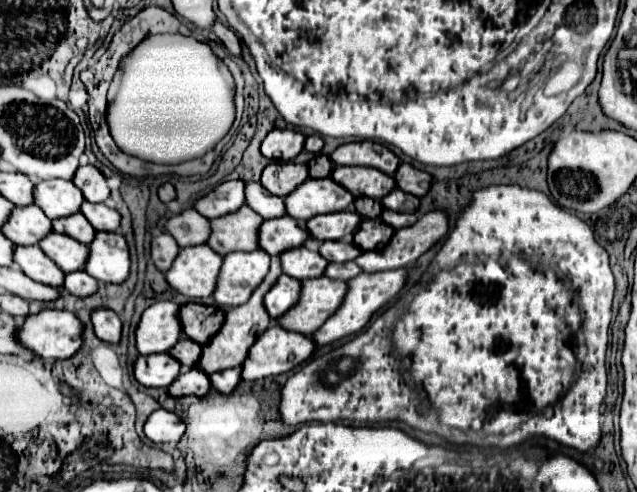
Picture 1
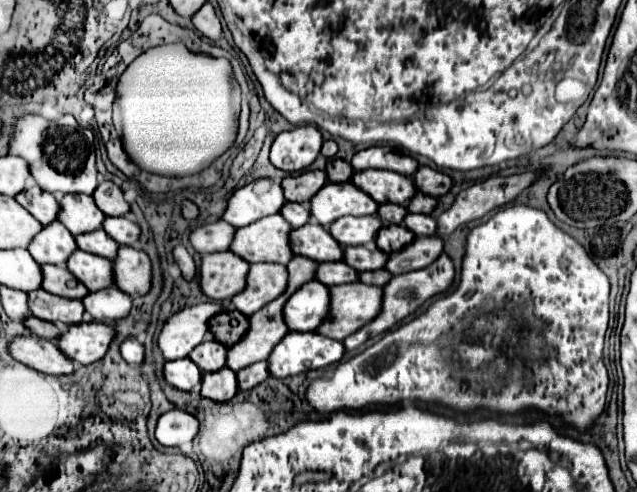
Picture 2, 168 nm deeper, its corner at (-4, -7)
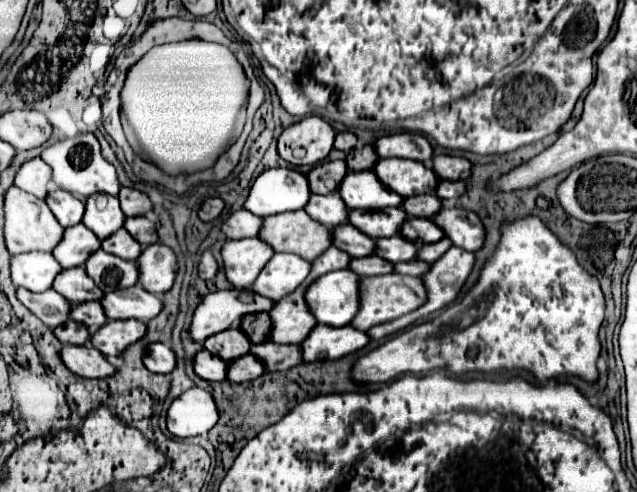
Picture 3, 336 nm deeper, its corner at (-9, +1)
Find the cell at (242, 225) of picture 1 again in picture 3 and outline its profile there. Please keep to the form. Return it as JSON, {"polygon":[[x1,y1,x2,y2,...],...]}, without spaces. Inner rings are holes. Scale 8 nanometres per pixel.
{"polygon":[[290,211,290,213,280,213,264,219,264,227,260,231,260,239,270,243,274,251,278,253,294,253,300,255,302,259,314,261,320,257,330,245,332,245,332,229,314,221,306,211]]}

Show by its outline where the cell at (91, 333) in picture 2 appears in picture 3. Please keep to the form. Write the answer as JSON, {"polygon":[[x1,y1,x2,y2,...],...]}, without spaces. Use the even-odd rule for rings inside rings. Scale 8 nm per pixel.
{"polygon":[[138,319,108,321,96,333,92,333,92,343,100,353,114,357,114,355,122,355,126,351,126,347,144,339,146,333,148,333,146,323,142,323]]}

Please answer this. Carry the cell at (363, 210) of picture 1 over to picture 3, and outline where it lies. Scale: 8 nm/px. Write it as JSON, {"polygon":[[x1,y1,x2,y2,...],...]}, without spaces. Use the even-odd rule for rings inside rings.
{"polygon":[[416,195,416,197,408,197,404,201,404,209,410,217,434,217,434,213,438,213,438,209,442,209,442,199,434,197,434,195]]}

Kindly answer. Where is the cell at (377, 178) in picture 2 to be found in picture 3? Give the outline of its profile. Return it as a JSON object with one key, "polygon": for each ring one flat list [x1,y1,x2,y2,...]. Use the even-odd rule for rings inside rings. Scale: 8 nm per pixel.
{"polygon":[[380,159,374,171,386,187,394,189,402,197,434,193,438,185,438,175,430,167,410,159]]}

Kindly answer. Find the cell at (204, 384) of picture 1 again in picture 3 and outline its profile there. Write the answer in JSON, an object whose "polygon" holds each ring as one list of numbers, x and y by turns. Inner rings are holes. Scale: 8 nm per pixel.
{"polygon":[[248,353,244,357,238,357,236,361,230,363,228,367,228,381,232,383,244,383,244,381,252,381,260,375,266,373,266,367,262,363,260,357]]}

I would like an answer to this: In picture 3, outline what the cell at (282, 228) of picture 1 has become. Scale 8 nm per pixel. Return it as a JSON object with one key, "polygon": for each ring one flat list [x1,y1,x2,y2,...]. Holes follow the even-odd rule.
{"polygon":[[346,223,334,229,334,245,352,257,370,257,376,253,376,239,366,237,360,229]]}

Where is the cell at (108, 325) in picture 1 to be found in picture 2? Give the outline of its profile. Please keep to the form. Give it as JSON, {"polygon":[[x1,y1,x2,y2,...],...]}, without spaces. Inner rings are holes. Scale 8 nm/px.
{"polygon":[[127,337,127,339,121,343,119,351,121,351,121,357,123,357,127,363,131,363,131,365,141,365,141,361,143,361,143,345,141,345,135,337]]}

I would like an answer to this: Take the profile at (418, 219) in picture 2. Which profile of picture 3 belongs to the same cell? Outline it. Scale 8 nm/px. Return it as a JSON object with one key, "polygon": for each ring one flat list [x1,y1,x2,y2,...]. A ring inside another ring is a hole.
{"polygon":[[444,207,438,215,432,217,432,221,446,233,446,237,456,247,472,253,482,249,486,239,486,229,482,225,482,219,474,211]]}

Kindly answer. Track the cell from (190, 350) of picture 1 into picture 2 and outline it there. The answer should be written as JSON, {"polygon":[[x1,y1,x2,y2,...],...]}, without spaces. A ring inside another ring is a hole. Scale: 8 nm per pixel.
{"polygon":[[203,341,201,345,197,345,189,359,203,371,219,371,225,367,225,355,227,355,227,347,217,343,217,341]]}

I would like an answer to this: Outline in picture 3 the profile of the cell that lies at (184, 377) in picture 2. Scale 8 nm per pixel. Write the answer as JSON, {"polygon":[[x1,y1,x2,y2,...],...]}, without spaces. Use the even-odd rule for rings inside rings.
{"polygon":[[204,349,194,359,194,371,208,381,224,381,228,373,228,363]]}

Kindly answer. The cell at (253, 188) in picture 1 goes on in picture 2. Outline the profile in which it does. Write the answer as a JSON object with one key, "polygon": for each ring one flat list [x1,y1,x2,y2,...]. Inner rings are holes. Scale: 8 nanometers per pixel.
{"polygon":[[285,203,281,207,281,215,285,217,285,221,289,221,289,225,293,227,301,227,305,223,309,223,309,209,307,205,301,205,301,203]]}

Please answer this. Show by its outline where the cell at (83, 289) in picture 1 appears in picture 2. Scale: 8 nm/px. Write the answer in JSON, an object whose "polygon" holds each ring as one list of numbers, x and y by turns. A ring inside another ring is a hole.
{"polygon":[[111,287,111,289,99,289,97,293,85,295,83,305,85,311,95,321,115,321,127,317,131,309,131,297,119,291,117,287]]}

